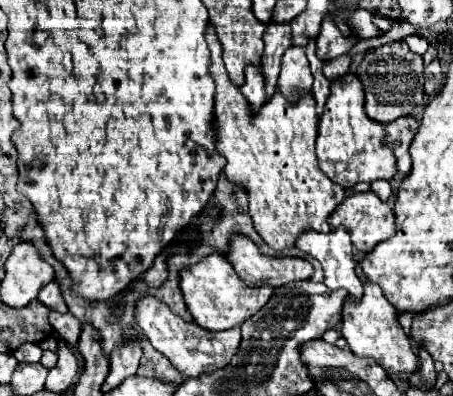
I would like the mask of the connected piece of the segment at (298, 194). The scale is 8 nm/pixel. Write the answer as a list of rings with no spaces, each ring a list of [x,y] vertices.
[[[213,26],[207,30],[207,42],[211,50],[211,76],[217,86],[215,96],[215,128],[217,128],[217,148],[225,156],[225,174],[231,182],[239,182],[249,192],[249,214],[253,218],[255,230],[269,244],[275,252],[295,246],[295,240],[309,230],[315,232],[331,232],[327,218],[337,208],[337,204],[345,198],[345,190],[333,184],[319,168],[315,156],[315,138],[317,138],[317,114],[315,114],[315,100],[311,94],[305,94],[297,104],[289,104],[285,96],[277,90],[273,98],[259,108],[259,114],[251,116],[249,104],[245,102],[241,90],[229,80],[227,70],[221,58],[221,44],[215,36]]]

